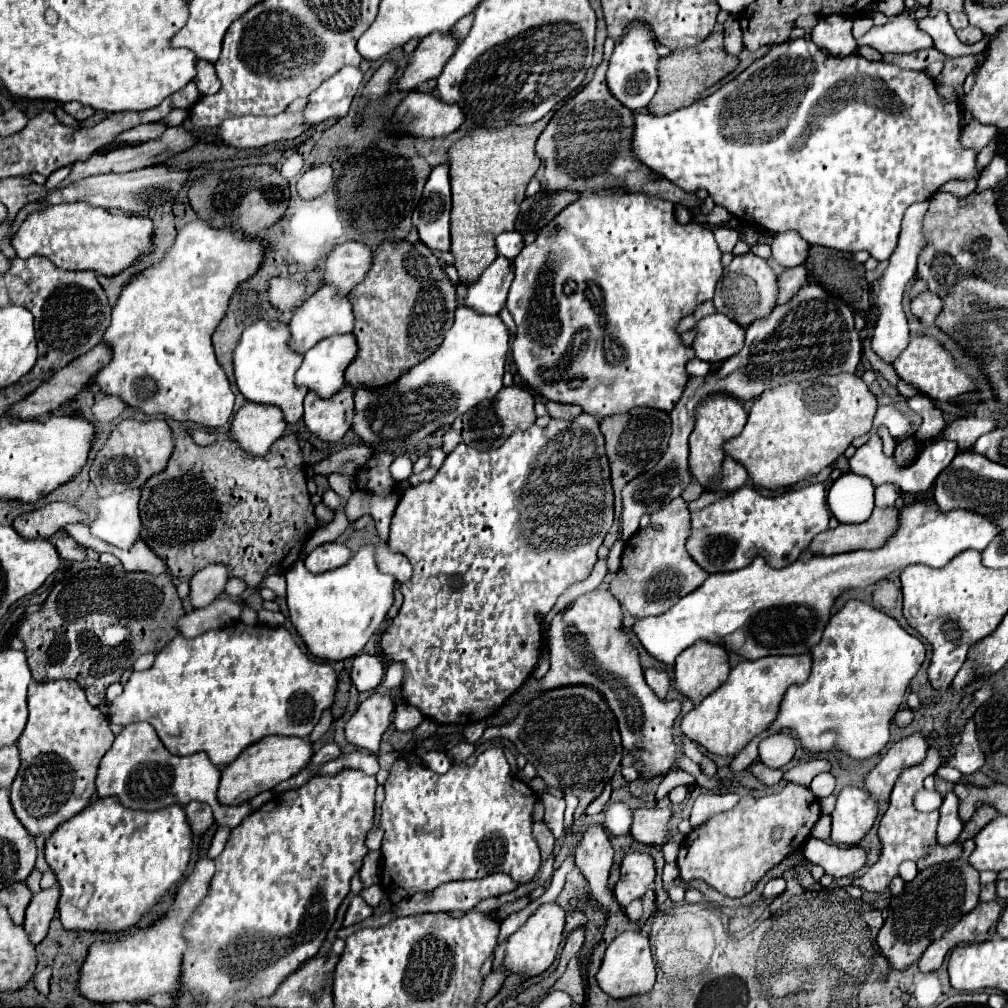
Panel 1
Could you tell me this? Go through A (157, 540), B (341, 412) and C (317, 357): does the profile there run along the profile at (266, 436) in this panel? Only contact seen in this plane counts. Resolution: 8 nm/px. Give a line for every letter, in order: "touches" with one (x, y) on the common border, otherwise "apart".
A: touches (250, 454)
B: apart
C: apart

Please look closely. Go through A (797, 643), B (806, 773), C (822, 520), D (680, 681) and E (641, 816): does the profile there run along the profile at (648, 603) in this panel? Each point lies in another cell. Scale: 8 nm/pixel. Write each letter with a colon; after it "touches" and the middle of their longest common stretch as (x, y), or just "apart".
A: touches (676, 602)
B: apart
C: touches (687, 551)
D: apart
E: apart

